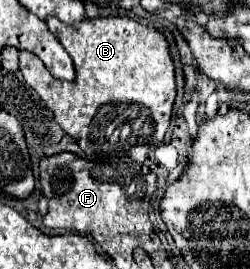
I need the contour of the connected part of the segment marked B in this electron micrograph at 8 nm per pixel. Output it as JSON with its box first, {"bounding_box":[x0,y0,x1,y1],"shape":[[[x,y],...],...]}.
{"bounding_box":[20,16,176,164],"shape":[[[50,16],[46,24],[72,56],[76,82],[54,80],[32,53],[20,52],[24,80],[40,94],[88,160],[118,164],[130,158],[144,164],[150,148],[164,140],[176,98],[176,68],[162,32],[130,18],[96,18],[68,26]]]}

